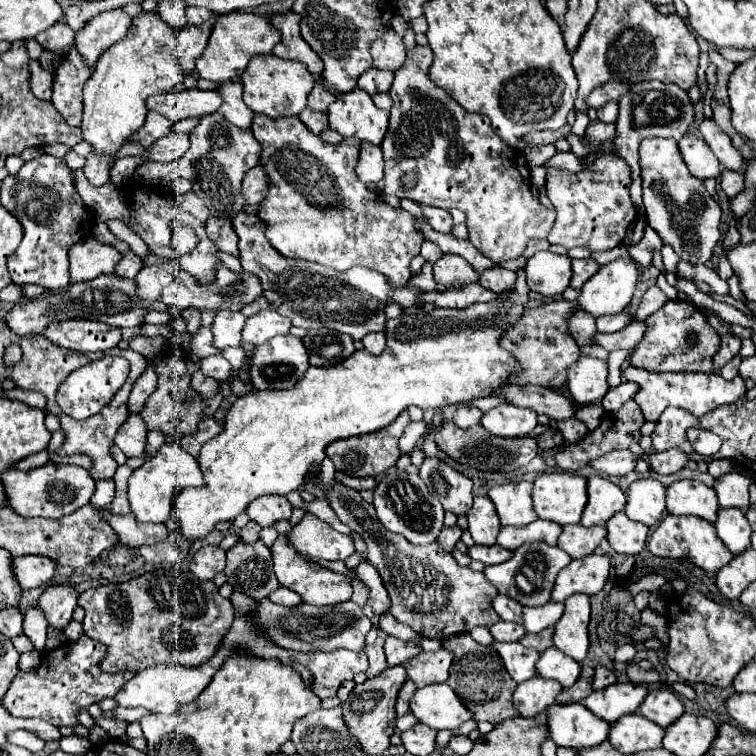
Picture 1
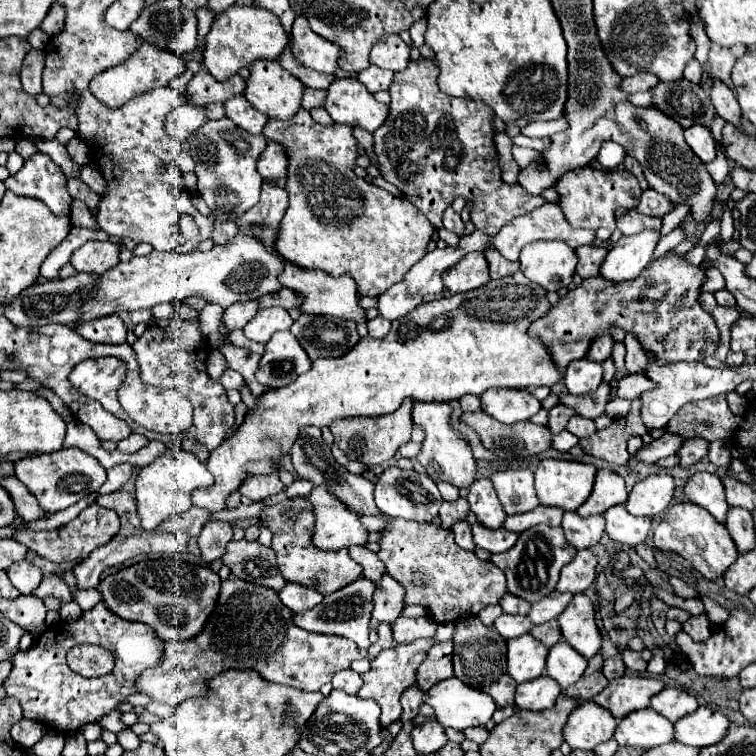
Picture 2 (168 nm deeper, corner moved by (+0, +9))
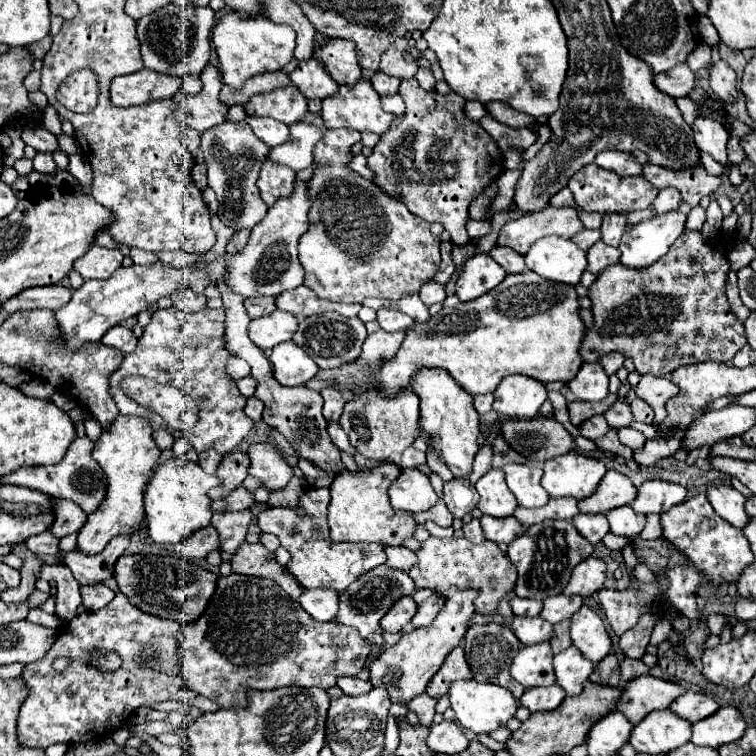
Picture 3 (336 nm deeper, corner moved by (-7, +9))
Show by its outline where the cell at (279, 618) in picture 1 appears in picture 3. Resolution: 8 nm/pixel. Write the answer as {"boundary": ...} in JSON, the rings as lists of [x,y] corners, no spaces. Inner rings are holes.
{"boundary":[[[379,565],[371,571],[367,571],[357,581],[353,581],[353,585],[345,593],[341,593],[339,615],[337,615],[335,621],[343,623],[343,625],[349,625],[349,627],[355,627],[361,633],[361,637],[367,639],[375,629],[379,629],[379,621],[391,609],[391,605],[395,605],[395,601],[399,597],[413,595],[415,591],[417,591],[415,581],[411,581],[407,571],[391,569],[389,565]]]}

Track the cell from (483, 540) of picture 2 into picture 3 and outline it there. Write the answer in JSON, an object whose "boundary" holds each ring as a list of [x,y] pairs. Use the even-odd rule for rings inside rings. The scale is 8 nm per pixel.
{"boundary":[[[483,515],[479,521],[481,521],[481,529],[487,535],[487,539],[495,541],[495,543],[511,543],[525,531],[525,527],[519,525],[519,521],[515,521],[515,517],[495,519],[491,515]]]}

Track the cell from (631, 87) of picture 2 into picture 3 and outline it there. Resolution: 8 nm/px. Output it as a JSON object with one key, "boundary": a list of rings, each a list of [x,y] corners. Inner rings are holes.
{"boundary":[[[683,63],[683,65],[675,65],[675,69],[667,73],[657,73],[655,85],[671,97],[687,97],[687,93],[695,87],[695,75],[687,67],[687,63]]]}

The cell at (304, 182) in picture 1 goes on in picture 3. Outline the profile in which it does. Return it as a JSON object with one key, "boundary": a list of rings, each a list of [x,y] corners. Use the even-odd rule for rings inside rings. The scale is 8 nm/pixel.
{"boundary":[[[307,113],[303,123],[321,127],[325,137],[315,147],[315,163],[317,171],[309,181],[309,193],[313,207],[309,211],[311,227],[299,239],[299,261],[305,269],[305,285],[315,291],[317,297],[341,303],[361,303],[367,297],[381,297],[381,299],[401,299],[403,295],[419,293],[421,285],[433,279],[439,269],[441,255],[439,243],[441,239],[429,231],[429,223],[415,217],[403,203],[391,199],[383,193],[375,183],[369,179],[359,177],[353,173],[347,163],[351,161],[349,147],[361,139],[355,129],[325,129],[319,115]]]}

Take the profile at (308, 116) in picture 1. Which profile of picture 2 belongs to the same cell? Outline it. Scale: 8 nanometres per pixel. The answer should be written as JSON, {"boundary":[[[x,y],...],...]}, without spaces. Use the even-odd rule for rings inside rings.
{"boundary":[[[306,89],[306,91],[304,91],[304,99],[302,99],[302,107],[304,107],[306,111],[316,109],[316,107],[322,107],[322,105],[324,105],[324,97],[326,97],[326,91]]]}

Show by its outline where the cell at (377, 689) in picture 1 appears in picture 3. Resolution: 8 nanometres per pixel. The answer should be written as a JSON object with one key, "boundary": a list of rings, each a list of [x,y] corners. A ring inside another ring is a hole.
{"boundary":[[[465,589],[465,591],[455,593],[453,597],[449,597],[445,601],[441,613],[435,617],[435,621],[429,627],[413,629],[411,633],[401,635],[401,639],[393,647],[387,647],[371,663],[371,669],[369,671],[371,671],[371,683],[373,683],[373,687],[383,685],[389,691],[393,703],[407,703],[413,697],[425,693],[427,683],[441,669],[445,657],[465,637],[465,633],[469,629],[469,621],[477,613],[473,601],[475,601],[475,593],[471,593],[471,589]]]}

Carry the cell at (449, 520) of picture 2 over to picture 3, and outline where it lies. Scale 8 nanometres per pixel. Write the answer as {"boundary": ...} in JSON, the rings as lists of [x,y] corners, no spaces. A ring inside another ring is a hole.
{"boundary":[[[463,477],[463,479],[451,479],[443,485],[443,499],[449,507],[449,511],[463,519],[467,513],[471,513],[479,501],[477,489]]]}

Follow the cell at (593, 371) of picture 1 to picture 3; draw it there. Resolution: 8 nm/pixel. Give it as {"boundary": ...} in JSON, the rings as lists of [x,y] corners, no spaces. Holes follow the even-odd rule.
{"boundary":[[[583,363],[577,377],[567,385],[579,401],[603,401],[609,395],[609,377],[599,363]]]}

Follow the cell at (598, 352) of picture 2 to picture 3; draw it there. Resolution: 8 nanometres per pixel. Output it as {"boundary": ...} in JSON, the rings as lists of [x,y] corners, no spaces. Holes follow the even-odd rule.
{"boundary":[[[607,353],[607,355],[603,355],[603,357],[599,359],[599,363],[605,367],[605,371],[607,371],[609,375],[617,373],[617,371],[623,367],[623,361],[625,361],[625,357],[623,357],[621,353]]]}

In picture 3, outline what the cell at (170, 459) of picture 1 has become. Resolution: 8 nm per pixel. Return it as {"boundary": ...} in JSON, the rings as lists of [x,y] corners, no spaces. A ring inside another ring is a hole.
{"boundary":[[[177,457],[159,465],[145,491],[149,537],[155,543],[179,545],[197,529],[207,527],[213,517],[211,499],[207,497],[207,491],[217,485],[219,485],[219,479],[215,475],[207,475],[197,463],[189,461],[187,457]]]}

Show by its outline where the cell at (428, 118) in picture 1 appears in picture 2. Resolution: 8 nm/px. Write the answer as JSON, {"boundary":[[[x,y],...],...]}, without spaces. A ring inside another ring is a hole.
{"boundary":[[[426,57],[410,63],[394,75],[390,85],[390,111],[380,129],[374,131],[376,163],[382,177],[396,185],[428,221],[440,229],[442,213],[456,197],[472,203],[476,229],[494,237],[518,215],[542,207],[542,195],[530,195],[518,183],[504,183],[494,147],[494,113],[482,101],[448,97],[438,89],[438,65]]]}

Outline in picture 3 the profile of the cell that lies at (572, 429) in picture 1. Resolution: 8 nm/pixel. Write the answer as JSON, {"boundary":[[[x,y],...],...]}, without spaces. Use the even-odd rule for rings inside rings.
{"boundary":[[[595,415],[595,417],[591,417],[591,419],[587,419],[587,421],[583,421],[583,423],[579,425],[581,435],[583,435],[585,439],[591,439],[591,441],[603,437],[609,429],[611,429],[611,427],[607,425],[607,421],[605,421],[603,415]]]}

